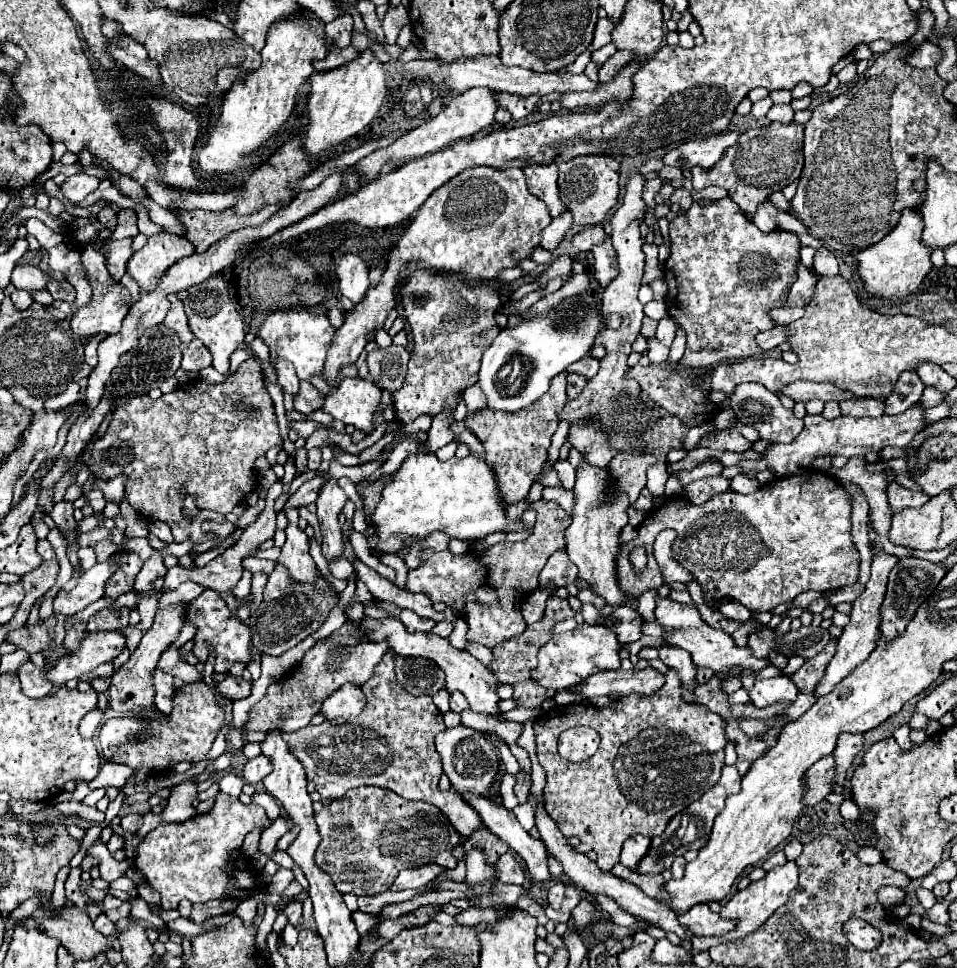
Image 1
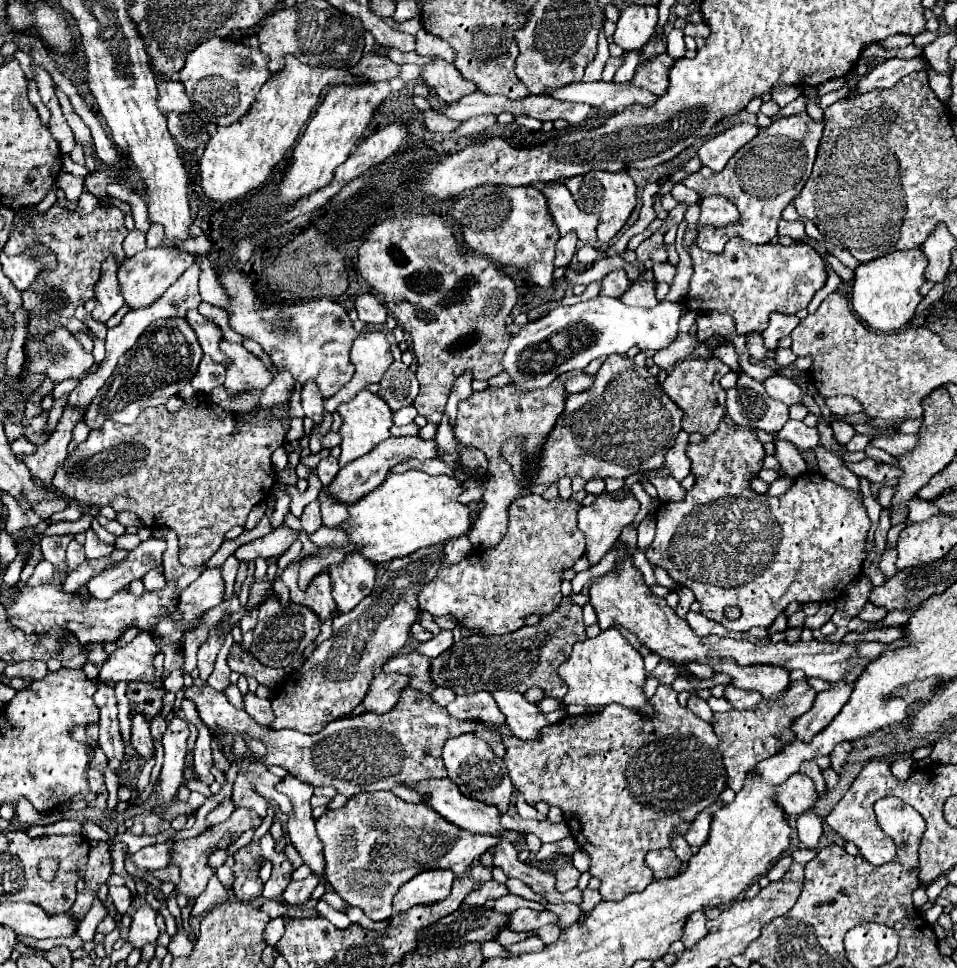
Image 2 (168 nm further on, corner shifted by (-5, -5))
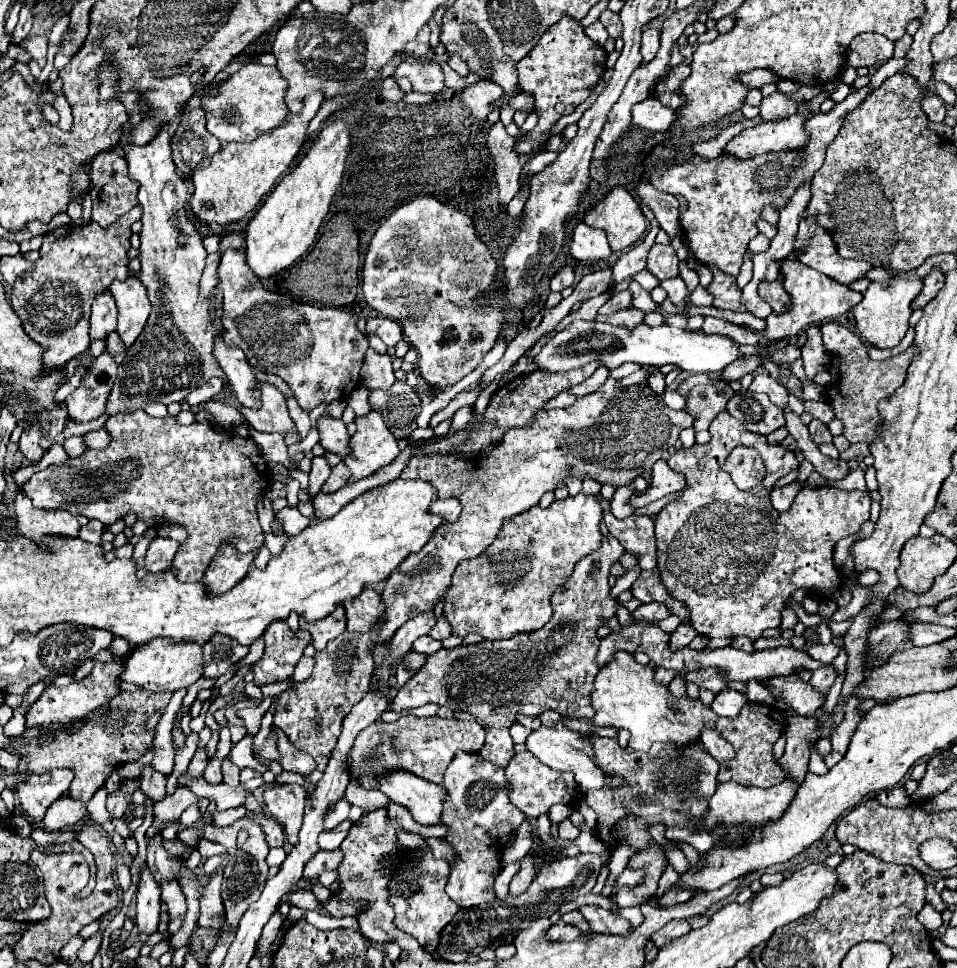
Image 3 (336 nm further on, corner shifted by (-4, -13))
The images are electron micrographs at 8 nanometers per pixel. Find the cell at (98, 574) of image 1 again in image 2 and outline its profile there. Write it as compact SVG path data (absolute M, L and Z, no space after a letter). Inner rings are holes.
M148 538L140 542L126 560L116 564L114 568L106 568L98 576L90 580L90 594L108 600L112 594L128 588L132 580L140 580L148 570L158 568L162 562L162 552L166 550L164 538Z

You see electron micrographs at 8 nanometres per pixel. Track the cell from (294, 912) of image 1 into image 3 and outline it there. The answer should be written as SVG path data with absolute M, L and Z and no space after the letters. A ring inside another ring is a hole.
M319 850L319 852L307 862L305 872L303 872L303 880L315 882L323 870L335 870L339 864L341 864L341 852L339 852L339 850L333 850L333 852Z

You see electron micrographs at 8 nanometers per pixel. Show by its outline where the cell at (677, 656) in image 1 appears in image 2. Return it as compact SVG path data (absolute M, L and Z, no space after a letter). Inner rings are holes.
M692 692L692 696L690 696L690 700L688 700L688 708L690 708L696 716L700 716L700 718L706 720L708 724L712 724L712 720L714 720L714 712L710 710L708 702L702 700L702 698L698 698L698 696L694 696L694 692Z

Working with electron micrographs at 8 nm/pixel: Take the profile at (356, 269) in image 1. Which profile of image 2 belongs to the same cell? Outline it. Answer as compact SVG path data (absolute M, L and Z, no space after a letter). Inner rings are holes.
M374 294L358 296L356 312L362 322L370 322L370 324L386 324L386 318L388 318L388 310Z

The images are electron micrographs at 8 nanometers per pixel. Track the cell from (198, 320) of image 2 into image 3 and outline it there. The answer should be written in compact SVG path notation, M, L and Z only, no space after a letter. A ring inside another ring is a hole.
M215 336L213 356L219 362L219 366L223 368L229 388L235 392L237 400L243 406L255 408L255 404L259 404L259 392L255 392L257 378L255 378L253 370L249 368L249 362L247 362L243 350L237 346L227 346L221 336Z

